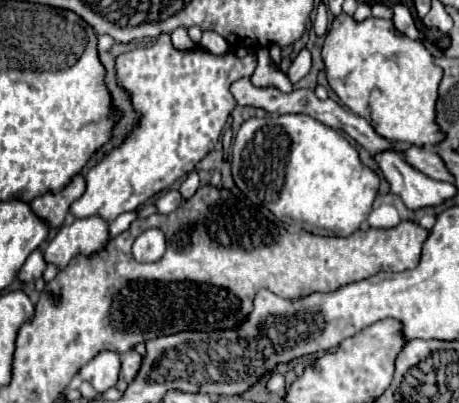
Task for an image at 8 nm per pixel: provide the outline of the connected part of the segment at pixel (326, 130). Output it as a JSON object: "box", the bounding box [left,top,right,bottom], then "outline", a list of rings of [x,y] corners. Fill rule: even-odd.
{"box":[231,114,379,236],"outline":[[[267,114],[265,118],[249,118],[241,124],[235,140],[233,140],[233,158],[231,158],[231,172],[233,172],[233,180],[235,184],[245,192],[245,196],[257,204],[257,206],[265,206],[267,210],[271,210],[281,222],[285,224],[291,224],[291,222],[305,222],[309,224],[311,228],[317,228],[323,236],[349,236],[353,234],[355,230],[361,228],[361,224],[367,220],[367,214],[371,212],[373,208],[373,200],[377,196],[377,190],[379,190],[379,176],[367,168],[361,160],[359,160],[359,152],[349,144],[349,140],[339,134],[337,130],[321,124],[319,120],[307,116],[307,114]]]}

